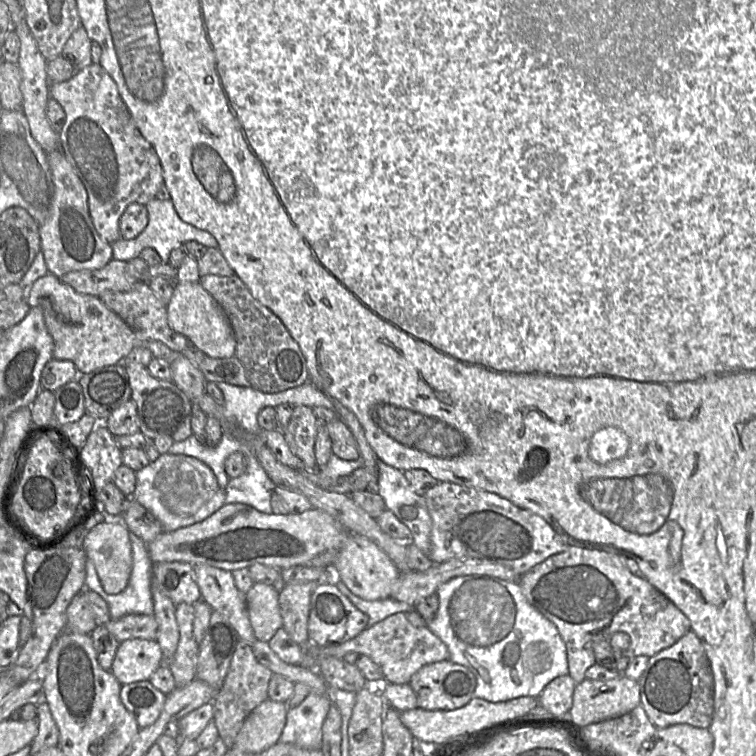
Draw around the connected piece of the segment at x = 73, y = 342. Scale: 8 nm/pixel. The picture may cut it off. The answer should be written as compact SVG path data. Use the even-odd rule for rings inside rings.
M48 273L38 278L25 289L30 307L42 309L45 325L54 341L53 358L72 361L80 373L87 374L105 366L122 363L135 347L149 349L154 358L168 364L181 353L160 341L139 338L97 296L78 293L53 274Z

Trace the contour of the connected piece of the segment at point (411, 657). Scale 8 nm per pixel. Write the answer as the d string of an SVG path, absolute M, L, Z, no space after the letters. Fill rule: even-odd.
M400 612L388 616L361 634L346 642L328 646L305 646L300 666L316 669L318 671L319 660L326 657L343 658L346 654L354 652L368 656L382 670L384 683L403 684L409 683L411 677L423 666L447 660L450 657L449 650L444 642L434 635L427 626L416 627L407 619L406 613Z

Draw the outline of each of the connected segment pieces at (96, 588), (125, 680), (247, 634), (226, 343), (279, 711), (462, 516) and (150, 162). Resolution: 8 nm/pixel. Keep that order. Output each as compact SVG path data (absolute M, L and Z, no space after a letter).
M130 532L132 552L131 574L126 588L119 594L107 594L99 581L94 564L86 559L85 589L97 593L108 605L110 620L118 620L126 615L153 615L151 579L153 563L146 545Z
M131 639L119 643L110 671L125 685L149 680L163 663L161 648L155 640Z
M203 564L192 567L201 600L233 626L240 640L254 643L257 639L250 623L246 596L237 589L232 572Z
M177 282L166 310L169 326L175 332L184 335L207 356L213 358L235 356L236 338L229 318L199 282Z
M266 699L245 719L232 748L257 754L278 743L288 709L287 703Z
M438 482L424 497L432 518L428 557L434 564L448 560L479 559L500 564L522 576L548 557L570 547L541 516L517 507L495 493L456 483Z
M92 63L69 80L50 84L49 91L66 114L58 148L86 189L96 231L112 244L121 237L119 220L127 206L134 202L146 205L156 198L163 183L160 159L136 126L115 81L100 64Z

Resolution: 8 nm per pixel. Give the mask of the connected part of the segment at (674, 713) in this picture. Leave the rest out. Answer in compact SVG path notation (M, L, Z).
M689 630L672 646L649 658L640 686L641 706L656 728L686 723L709 728L714 713L714 675L704 646Z

